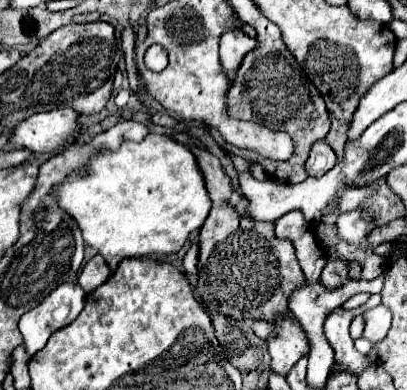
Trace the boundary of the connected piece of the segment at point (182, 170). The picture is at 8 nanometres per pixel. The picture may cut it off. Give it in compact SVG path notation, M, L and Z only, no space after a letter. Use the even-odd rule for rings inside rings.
M150 133L140 143L122 143L118 151L106 151L90 159L82 175L72 175L56 187L56 195L60 207L76 219L84 241L106 259L110 271L114 271L122 259L178 253L188 235L202 227L212 207L194 153L180 141L162 133Z

